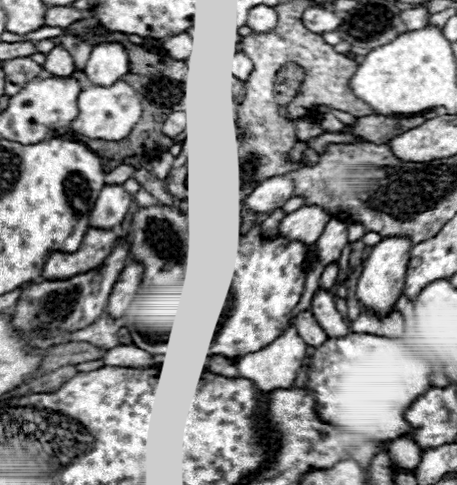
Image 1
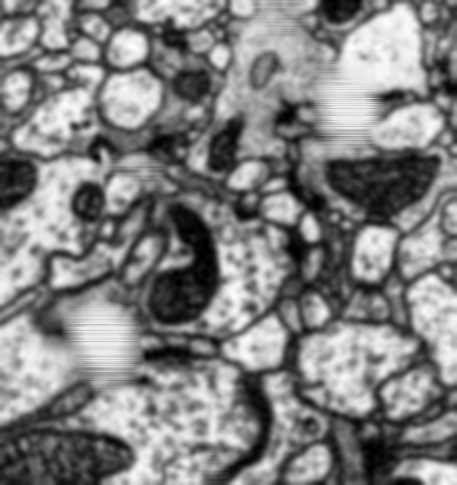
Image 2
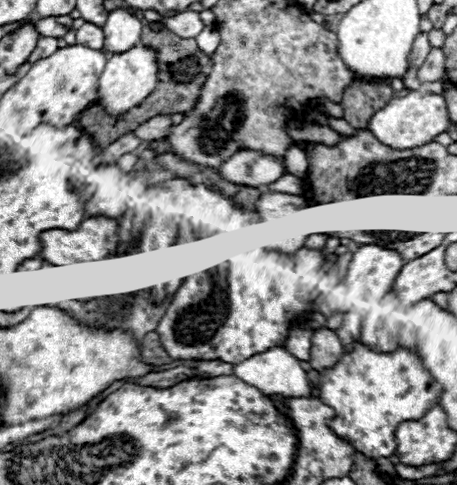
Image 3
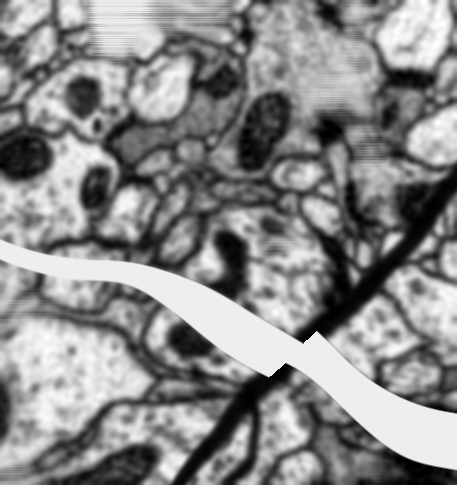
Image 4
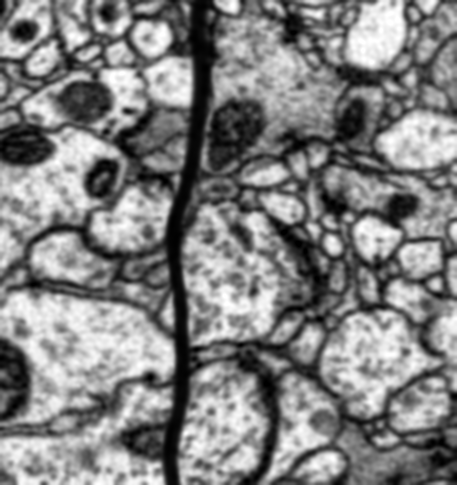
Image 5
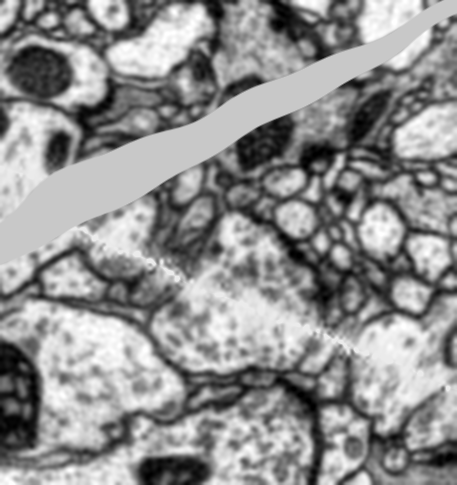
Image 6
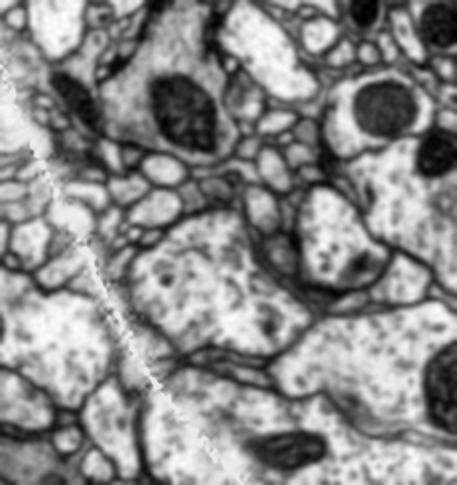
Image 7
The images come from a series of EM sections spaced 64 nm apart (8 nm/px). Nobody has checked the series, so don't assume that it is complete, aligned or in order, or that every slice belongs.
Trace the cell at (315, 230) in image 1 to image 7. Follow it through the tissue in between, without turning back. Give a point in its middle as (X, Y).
(160, 207)

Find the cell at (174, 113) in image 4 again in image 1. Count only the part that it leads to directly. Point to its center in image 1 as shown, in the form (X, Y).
(109, 113)

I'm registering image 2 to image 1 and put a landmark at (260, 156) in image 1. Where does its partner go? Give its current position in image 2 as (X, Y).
(230, 143)

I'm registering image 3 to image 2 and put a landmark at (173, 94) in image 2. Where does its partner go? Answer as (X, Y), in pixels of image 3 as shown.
(159, 82)

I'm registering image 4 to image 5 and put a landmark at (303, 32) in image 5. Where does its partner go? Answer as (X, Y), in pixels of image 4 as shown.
(340, 8)

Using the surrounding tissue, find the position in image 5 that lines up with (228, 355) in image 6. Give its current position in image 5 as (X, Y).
(204, 327)

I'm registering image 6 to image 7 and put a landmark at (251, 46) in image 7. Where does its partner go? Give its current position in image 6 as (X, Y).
(185, 31)

